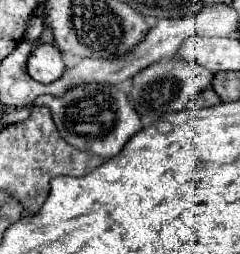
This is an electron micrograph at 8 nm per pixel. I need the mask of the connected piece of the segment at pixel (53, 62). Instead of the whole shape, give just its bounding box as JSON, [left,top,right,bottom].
[27,43,65,83]

